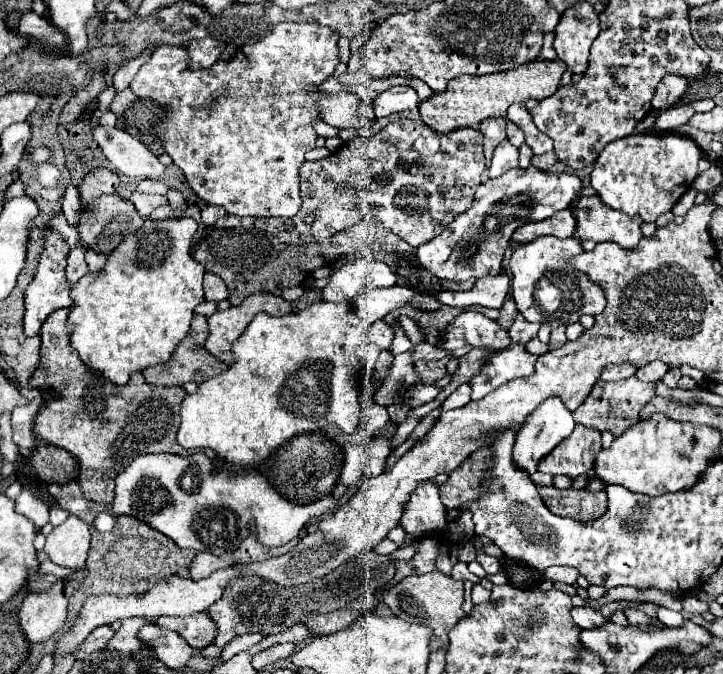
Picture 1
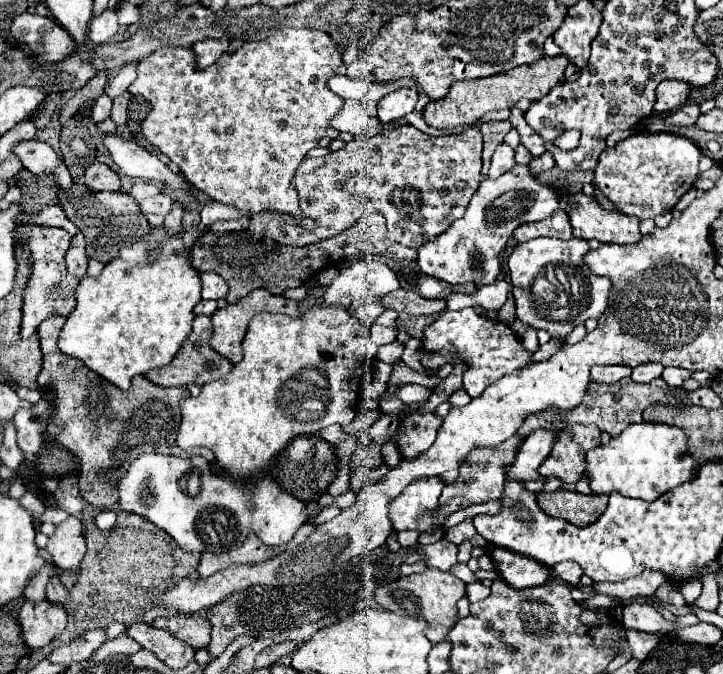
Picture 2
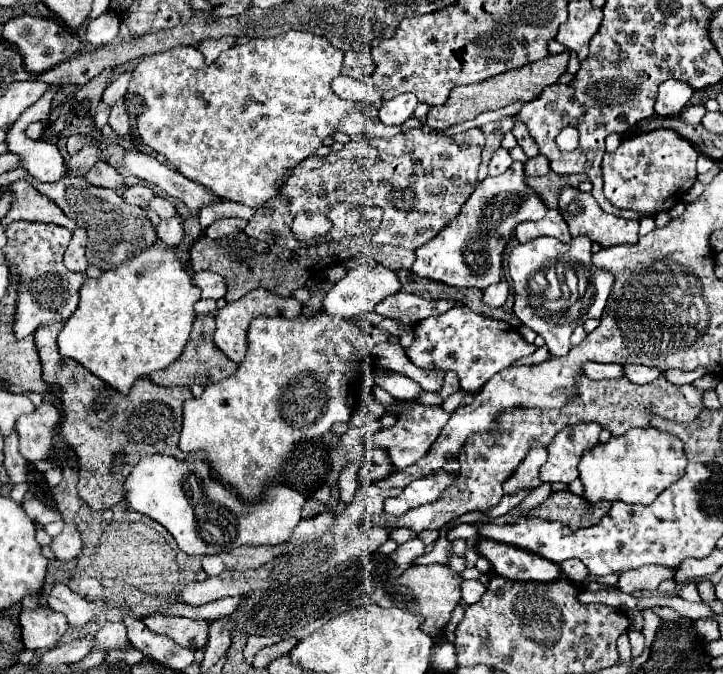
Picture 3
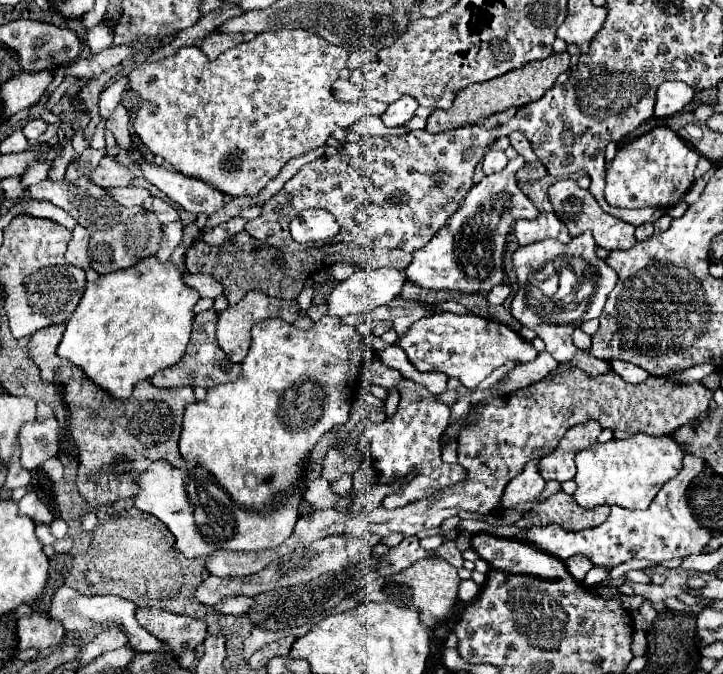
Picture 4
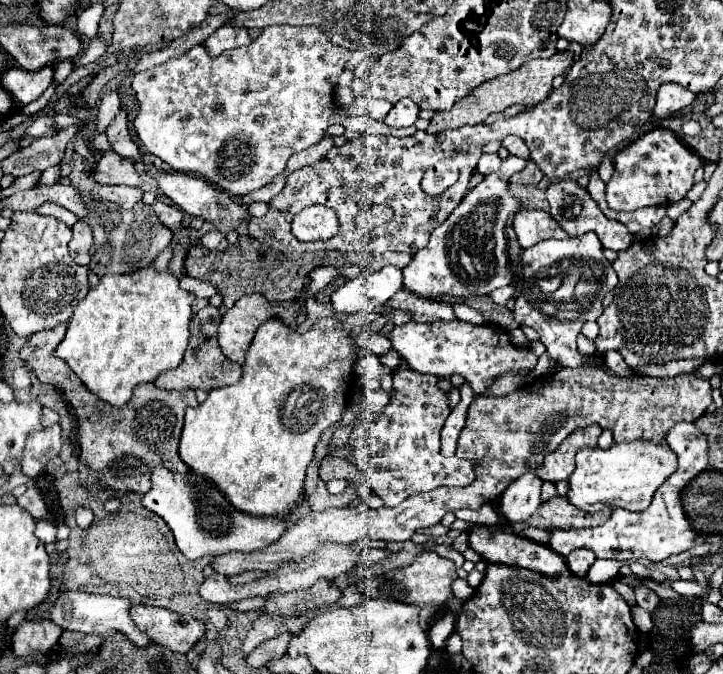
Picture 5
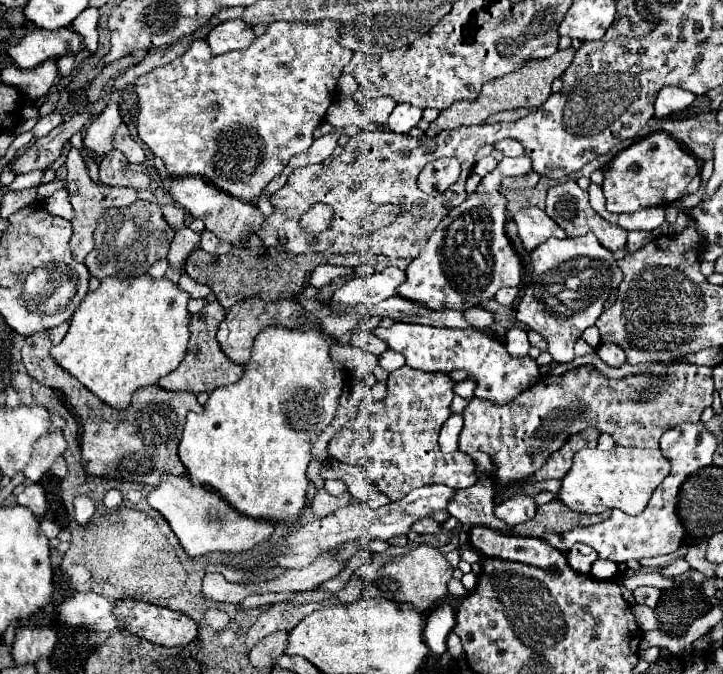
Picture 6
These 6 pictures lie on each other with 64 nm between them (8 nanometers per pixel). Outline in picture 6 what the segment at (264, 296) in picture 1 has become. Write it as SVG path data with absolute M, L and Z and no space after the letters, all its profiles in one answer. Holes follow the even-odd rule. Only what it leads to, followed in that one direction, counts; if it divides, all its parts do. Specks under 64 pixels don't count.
M246 298L242 302L238 302L236 306L232 306L224 318L224 322L218 326L218 342L220 348L224 350L224 354L228 358L232 358L232 362L246 366L250 360L250 352L252 352L252 344L254 338L268 326L282 326L282 328L298 328L300 326L300 318L302 318L304 310L298 302L294 300L278 300L278 302L264 302L260 298Z

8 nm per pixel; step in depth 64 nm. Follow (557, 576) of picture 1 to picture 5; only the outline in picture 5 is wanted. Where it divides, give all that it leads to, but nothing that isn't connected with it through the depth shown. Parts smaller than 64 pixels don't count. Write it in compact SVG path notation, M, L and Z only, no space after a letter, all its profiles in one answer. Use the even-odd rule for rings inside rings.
M586 548L574 550L572 554L568 554L568 556L566 556L568 568L570 568L576 576L580 576L580 578L584 578L584 576L586 576L586 572L588 572L588 568L592 566L592 562L594 562L594 560L596 560L594 552L592 552L592 550L586 550Z

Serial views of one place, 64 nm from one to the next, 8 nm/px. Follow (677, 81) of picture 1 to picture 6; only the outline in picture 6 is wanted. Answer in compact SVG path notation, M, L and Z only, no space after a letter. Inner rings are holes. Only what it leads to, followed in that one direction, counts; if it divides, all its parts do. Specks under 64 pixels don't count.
M664 86L664 90L658 92L656 104L654 104L656 116L664 118L664 116L670 116L670 114L676 114L676 112L688 108L694 102L694 98L696 96L688 90L680 90L680 88L674 88L674 86L670 86L670 88Z

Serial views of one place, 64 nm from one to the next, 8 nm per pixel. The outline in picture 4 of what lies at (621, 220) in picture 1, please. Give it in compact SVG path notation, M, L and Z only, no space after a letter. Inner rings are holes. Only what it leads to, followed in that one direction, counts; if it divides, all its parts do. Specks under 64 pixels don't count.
M558 180L556 184L552 184L548 188L548 198L552 202L552 208L554 208L554 214L558 216L560 222L566 224L568 228L568 234L570 236L580 236L582 232L586 230L592 230L594 234L594 240L600 248L606 248L606 250L628 250L630 246L636 244L636 238L634 238L634 226L628 226L626 222L620 222L616 220L614 216L608 216L600 206L598 202L594 200L594 196L580 188L574 180Z

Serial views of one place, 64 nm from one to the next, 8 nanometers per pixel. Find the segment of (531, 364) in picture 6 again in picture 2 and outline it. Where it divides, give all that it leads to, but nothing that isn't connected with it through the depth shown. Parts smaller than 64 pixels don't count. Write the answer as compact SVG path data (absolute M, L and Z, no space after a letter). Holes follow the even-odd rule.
M462 308L456 312L446 310L442 316L438 316L430 326L424 328L422 350L444 356L450 364L462 360L466 364L462 388L468 392L468 396L480 396L488 382L530 364L530 352L524 348L520 336L516 336L508 324L476 314L474 308Z

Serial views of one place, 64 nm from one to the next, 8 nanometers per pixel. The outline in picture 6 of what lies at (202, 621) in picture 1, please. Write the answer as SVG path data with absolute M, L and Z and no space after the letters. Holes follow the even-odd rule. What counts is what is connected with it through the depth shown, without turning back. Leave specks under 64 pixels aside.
M122 598L122 600L116 602L112 612L122 622L122 630L128 630L130 634L146 638L148 642L154 642L154 644L160 644L160 646L186 646L198 636L198 626L192 618L188 618L180 612L174 612L170 608L160 608L160 606L142 602L142 600Z

